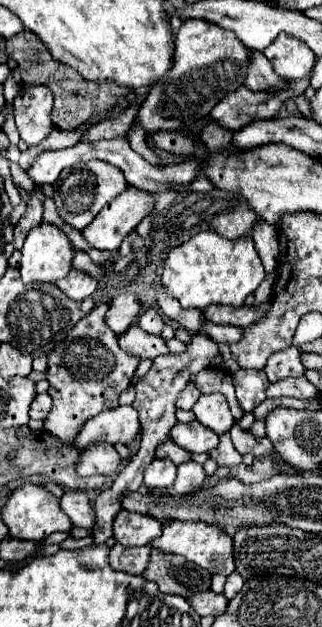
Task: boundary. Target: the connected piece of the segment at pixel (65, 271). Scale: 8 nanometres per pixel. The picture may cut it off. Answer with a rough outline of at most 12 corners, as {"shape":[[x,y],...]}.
{"shape":[[53,223],[33,227],[21,249],[25,283],[65,279],[69,237]]}

